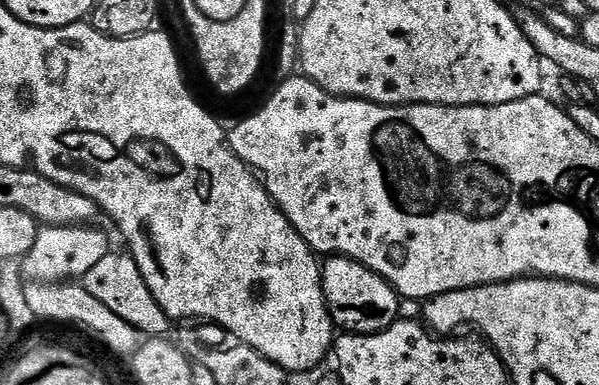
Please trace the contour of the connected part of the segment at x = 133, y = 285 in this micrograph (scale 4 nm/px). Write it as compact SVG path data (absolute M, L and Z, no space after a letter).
M111 252L106 258L95 264L91 270L88 270L80 283L83 288L88 290L88 294L99 299L104 306L112 310L117 317L128 322L141 335L148 338L162 338L170 334L172 321L164 314L163 308L148 290L147 283L144 282L143 275L140 274L133 256L124 252L123 254Z

